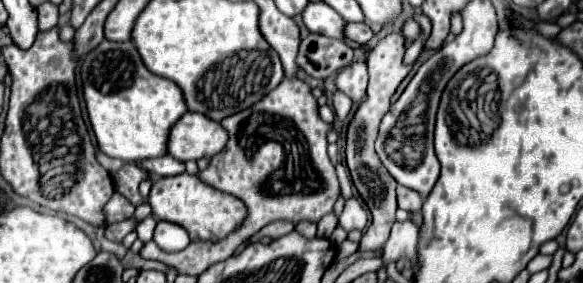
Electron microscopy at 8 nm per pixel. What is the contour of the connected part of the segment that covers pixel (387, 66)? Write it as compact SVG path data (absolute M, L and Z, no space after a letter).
M388 34L370 52L370 56L368 56L368 74L370 74L368 92L366 92L366 98L360 102L358 110L354 112L354 116L348 124L348 132L346 132L346 164L348 164L354 186L358 188L362 200L366 202L366 206L372 212L372 224L368 226L368 230L364 232L364 236L360 240L360 250L380 250L390 236L392 224L396 222L396 180L390 176L390 172L380 162L380 158L374 150L374 142L378 136L378 124L380 124L382 116L390 110L390 100L392 100L398 84L412 70L412 64L404 64L404 52L406 52L406 48L404 48L402 34Z

